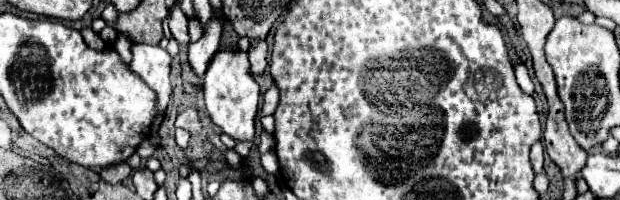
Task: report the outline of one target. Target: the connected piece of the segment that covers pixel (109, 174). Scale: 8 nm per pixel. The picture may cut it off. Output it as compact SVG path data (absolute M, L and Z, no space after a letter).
M118 163L116 167L102 169L102 171L100 171L100 177L106 179L106 181L110 181L110 183L120 183L120 181L124 181L130 173L132 173L132 169L130 169L128 163Z

